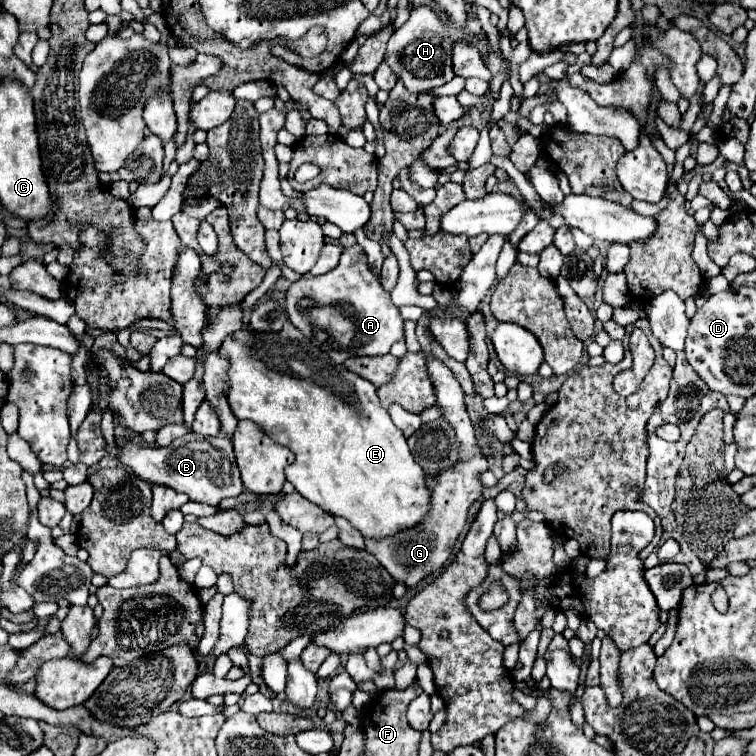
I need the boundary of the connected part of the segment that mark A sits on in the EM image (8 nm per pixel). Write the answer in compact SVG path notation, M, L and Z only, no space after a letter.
M360 244L344 248L338 266L328 274L306 274L294 282L286 292L286 312L290 322L302 330L310 342L328 352L338 364L354 356L388 354L394 342L406 340L404 320L392 304L390 294L382 290L378 276L370 270Z

